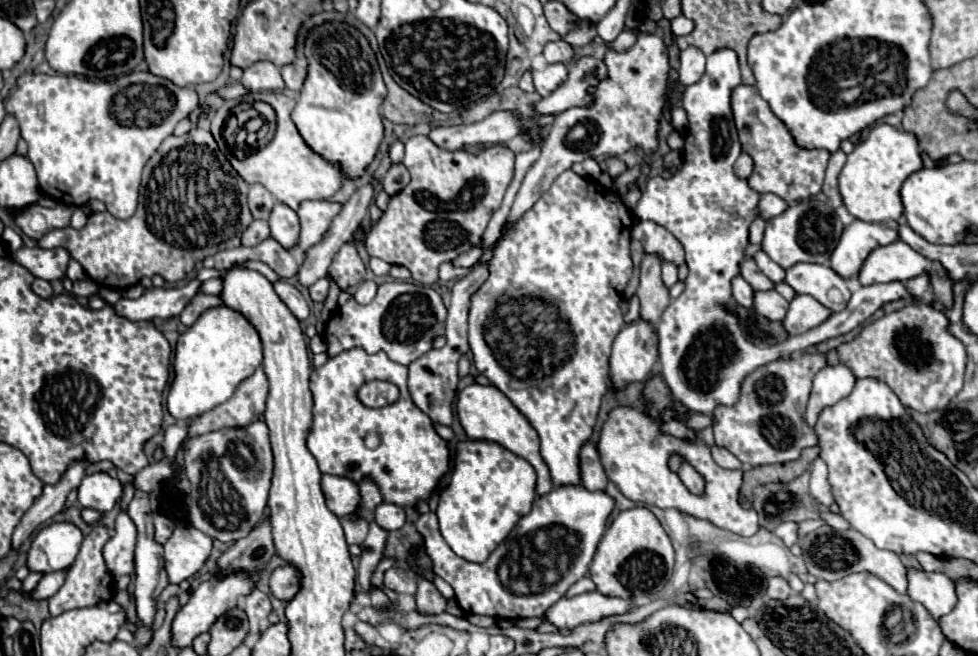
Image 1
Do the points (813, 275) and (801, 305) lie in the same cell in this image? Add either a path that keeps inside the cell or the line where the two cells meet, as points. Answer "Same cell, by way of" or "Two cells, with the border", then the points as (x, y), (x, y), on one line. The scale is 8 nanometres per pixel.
Two cells, with the border (797, 293), (807, 294), (808, 296), (816, 298), (816, 300), (818, 300), (818, 302), (820, 302), (822, 306), (826, 306), (826, 308), (833, 313)

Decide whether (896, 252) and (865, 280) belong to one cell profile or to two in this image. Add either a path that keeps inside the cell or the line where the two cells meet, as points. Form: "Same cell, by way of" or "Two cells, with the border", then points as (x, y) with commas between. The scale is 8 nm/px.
Same cell, by way of (886, 261)

